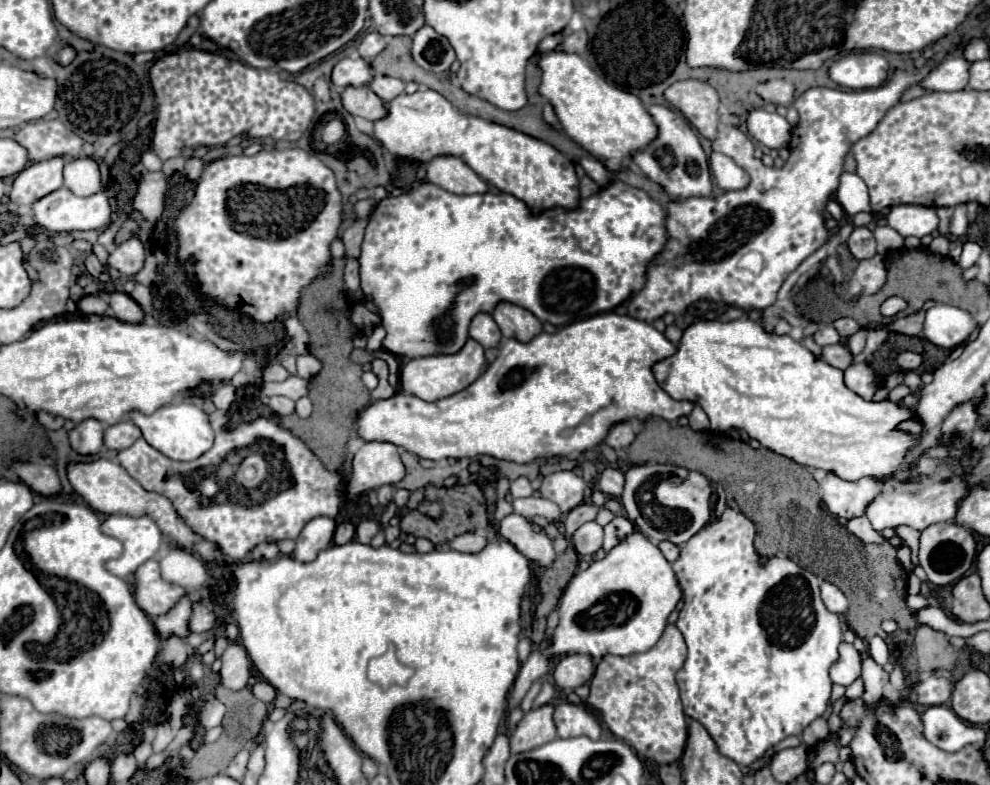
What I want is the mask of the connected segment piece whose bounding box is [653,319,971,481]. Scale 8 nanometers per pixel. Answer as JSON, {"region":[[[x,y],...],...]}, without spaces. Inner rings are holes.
{"region":[[[737,319],[737,321],[731,321],[731,323],[719,323],[719,321],[697,321],[695,325],[691,325],[689,329],[685,329],[683,333],[683,339],[679,343],[679,349],[673,357],[667,357],[665,361],[659,361],[655,367],[653,367],[653,373],[655,373],[655,379],[657,383],[673,397],[673,399],[687,399],[687,401],[693,401],[693,403],[699,403],[703,407],[703,411],[707,413],[709,421],[711,421],[711,431],[715,433],[725,433],[729,429],[741,429],[745,431],[751,439],[757,439],[763,447],[767,449],[773,449],[775,453],[779,455],[785,455],[805,467],[815,467],[815,469],[823,469],[823,471],[833,471],[837,473],[841,479],[847,479],[847,481],[857,481],[861,477],[881,477],[885,481],[895,481],[895,477],[899,475],[899,471],[907,471],[907,473],[919,473],[919,475],[925,475],[925,477],[933,477],[939,467],[949,467],[949,469],[963,469],[963,471],[969,471],[971,469],[971,459],[969,459],[969,445],[965,445],[965,441],[959,441],[955,443],[957,447],[957,457],[951,461],[951,463],[945,463],[943,457],[951,451],[951,447],[945,447],[945,445],[935,445],[935,447],[929,447],[925,449],[923,453],[919,453],[919,457],[915,459],[913,465],[905,465],[905,455],[909,451],[915,451],[917,449],[917,441],[901,431],[895,431],[895,425],[907,417],[911,417],[911,411],[905,409],[905,407],[899,407],[897,403],[891,403],[891,401],[879,401],[879,403],[873,403],[873,401],[863,401],[861,397],[857,397],[853,391],[849,391],[843,383],[843,371],[841,369],[835,369],[831,367],[829,363],[825,363],[823,359],[817,359],[809,349],[805,349],[799,341],[791,339],[789,335],[775,335],[775,333],[765,333],[763,327],[751,319]]]}

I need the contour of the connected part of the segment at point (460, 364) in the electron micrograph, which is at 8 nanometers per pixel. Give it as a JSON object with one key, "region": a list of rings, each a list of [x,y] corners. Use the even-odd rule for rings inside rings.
{"region":[[[469,339],[461,353],[449,357],[419,357],[407,361],[399,371],[399,385],[403,393],[411,393],[423,401],[437,401],[449,395],[455,395],[469,387],[485,369],[485,349],[477,341]]]}

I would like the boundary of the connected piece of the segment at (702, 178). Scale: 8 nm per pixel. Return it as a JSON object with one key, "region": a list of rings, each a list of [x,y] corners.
{"region":[[[651,105],[649,113],[653,115],[659,137],[641,153],[633,155],[633,161],[641,167],[643,175],[647,175],[651,181],[661,185],[671,197],[675,199],[687,199],[687,197],[709,197],[713,193],[707,155],[699,145],[697,135],[685,121],[681,113],[671,111],[665,105]]]}

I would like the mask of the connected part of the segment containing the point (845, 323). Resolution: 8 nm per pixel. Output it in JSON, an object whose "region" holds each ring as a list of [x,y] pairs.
{"region":[[[849,317],[835,321],[835,323],[833,323],[833,327],[839,331],[839,335],[841,335],[843,339],[851,337],[855,331],[859,331],[859,329],[861,329],[861,327],[859,327],[859,323],[857,323],[855,319],[849,319]]]}

